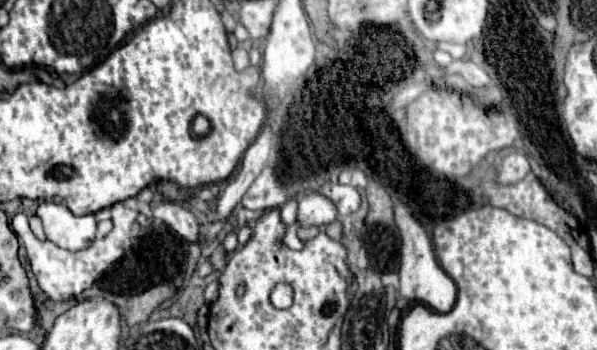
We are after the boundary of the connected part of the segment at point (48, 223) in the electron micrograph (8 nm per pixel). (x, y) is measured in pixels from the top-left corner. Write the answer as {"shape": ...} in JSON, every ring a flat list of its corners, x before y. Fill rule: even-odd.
{"shape":[[43,201,37,207,37,215,43,221,47,239,63,249,79,251,85,249,95,239,93,215,77,217,69,211,67,205,55,201]]}

